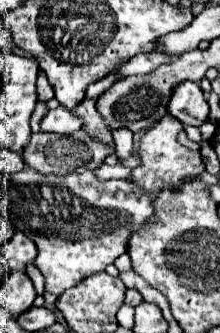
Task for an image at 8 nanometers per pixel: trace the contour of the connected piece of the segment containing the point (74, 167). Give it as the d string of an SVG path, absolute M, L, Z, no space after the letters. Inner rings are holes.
M36 132L32 134L22 158L24 162L44 174L74 174L74 172L84 172L84 170L96 170L106 156L114 152L114 144L104 144L100 140L94 140L86 132L74 132L74 134L54 134L54 132ZM62 166L62 170L58 170Z

